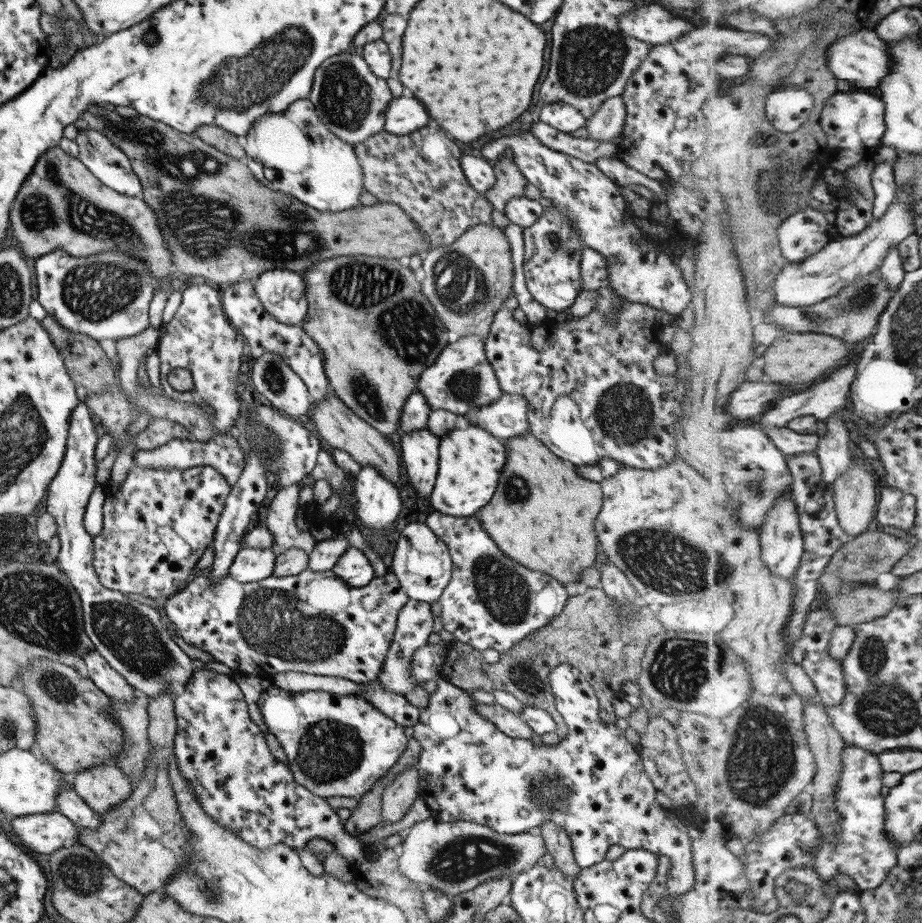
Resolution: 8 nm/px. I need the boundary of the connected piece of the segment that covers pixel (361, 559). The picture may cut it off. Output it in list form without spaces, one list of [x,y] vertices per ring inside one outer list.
[[[350,546],[337,559],[331,571],[351,588],[365,586],[374,577],[374,570],[365,555]]]

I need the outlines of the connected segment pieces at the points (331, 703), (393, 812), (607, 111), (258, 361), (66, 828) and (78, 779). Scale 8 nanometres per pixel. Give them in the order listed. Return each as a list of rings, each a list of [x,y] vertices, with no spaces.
[[[272,684],[259,695],[257,710],[279,742],[293,781],[319,798],[358,798],[385,777],[407,747],[403,727],[371,708],[361,696],[330,692],[291,692]]]
[[[415,768],[403,770],[380,794],[382,820],[397,822],[408,811],[418,794],[418,773]]]
[[[621,95],[605,99],[593,116],[584,122],[588,138],[607,142],[622,131],[626,110]]]
[[[264,352],[254,359],[253,366],[251,366],[251,384],[263,398],[269,400],[269,404],[274,409],[280,410],[289,416],[309,414],[311,400],[308,390],[304,382],[297,377],[297,374],[285,365],[285,360],[282,360],[280,354]]]
[[[57,810],[15,816],[11,819],[11,828],[19,846],[28,853],[51,855],[66,845],[74,845],[78,838],[78,828]]]
[[[115,763],[84,768],[70,777],[77,797],[96,813],[107,812],[127,799],[133,790],[133,785]]]

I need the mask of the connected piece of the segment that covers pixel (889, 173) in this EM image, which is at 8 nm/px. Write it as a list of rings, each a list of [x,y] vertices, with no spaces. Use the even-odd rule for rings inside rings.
[[[893,161],[877,163],[872,174],[872,185],[876,192],[874,218],[883,218],[898,195],[899,186],[894,173]]]

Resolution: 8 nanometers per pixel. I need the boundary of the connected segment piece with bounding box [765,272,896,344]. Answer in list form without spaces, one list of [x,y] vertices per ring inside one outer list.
[[[877,272],[860,277],[857,282],[852,282],[851,286],[839,290],[839,295],[827,298],[819,304],[803,307],[787,307],[777,304],[775,309],[771,309],[772,316],[767,316],[765,319],[768,322],[780,324],[782,330],[787,333],[800,331],[825,333],[855,344],[865,340],[867,336],[873,335],[877,320],[880,319],[890,303],[890,291],[896,293],[895,290],[890,290],[890,286],[883,279],[883,274]]]

